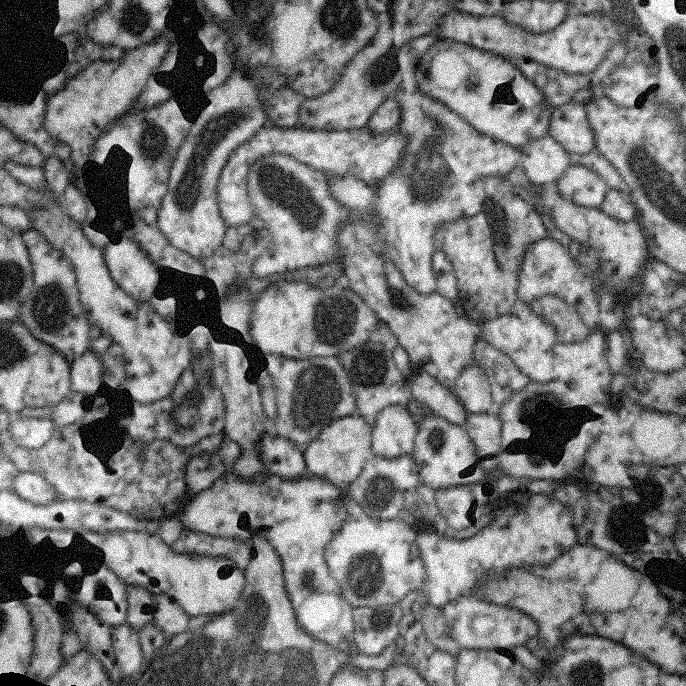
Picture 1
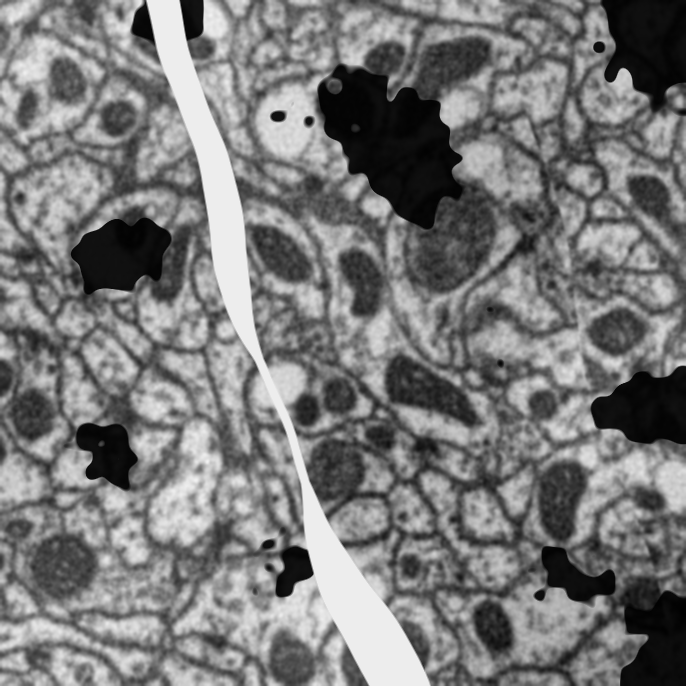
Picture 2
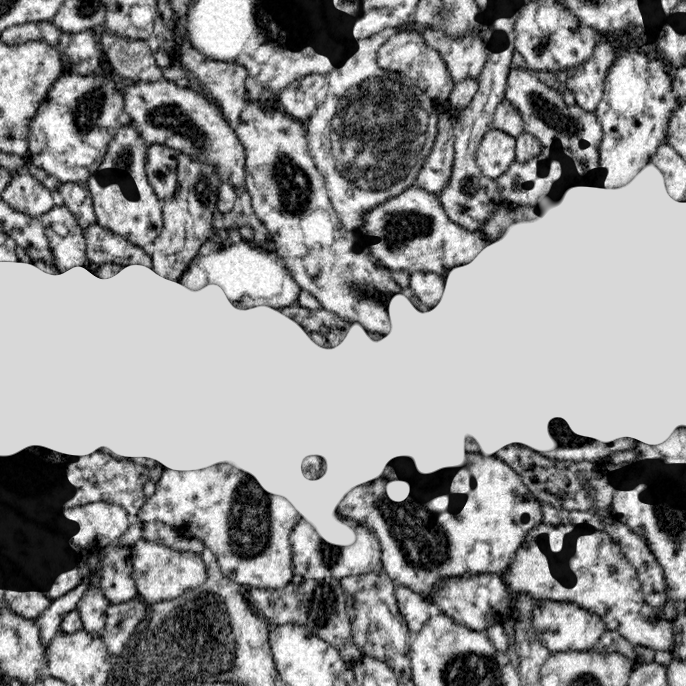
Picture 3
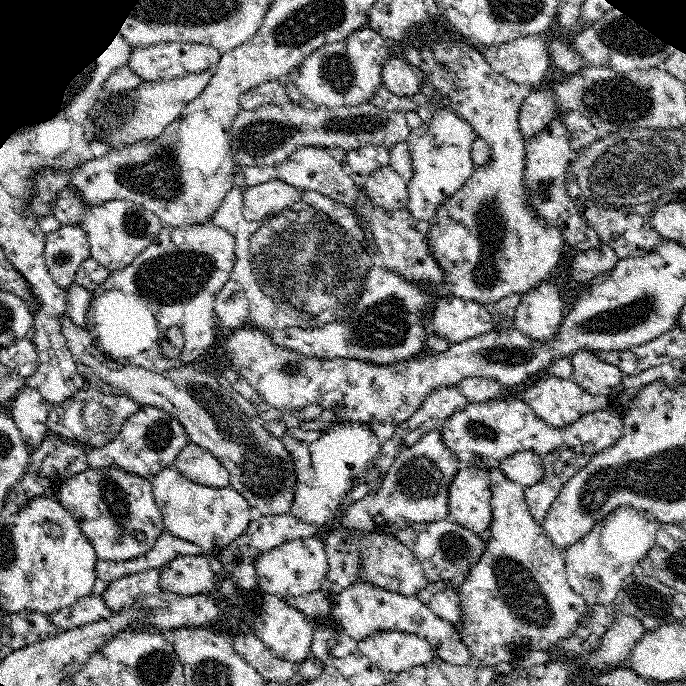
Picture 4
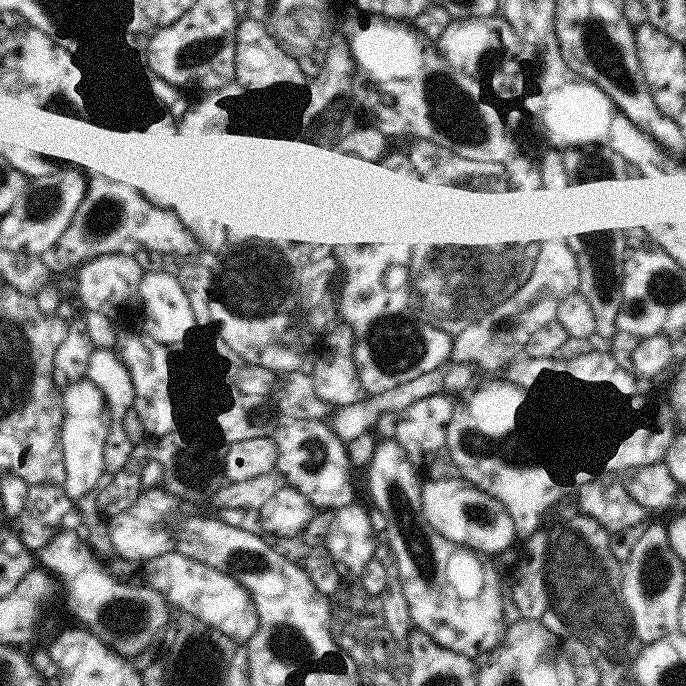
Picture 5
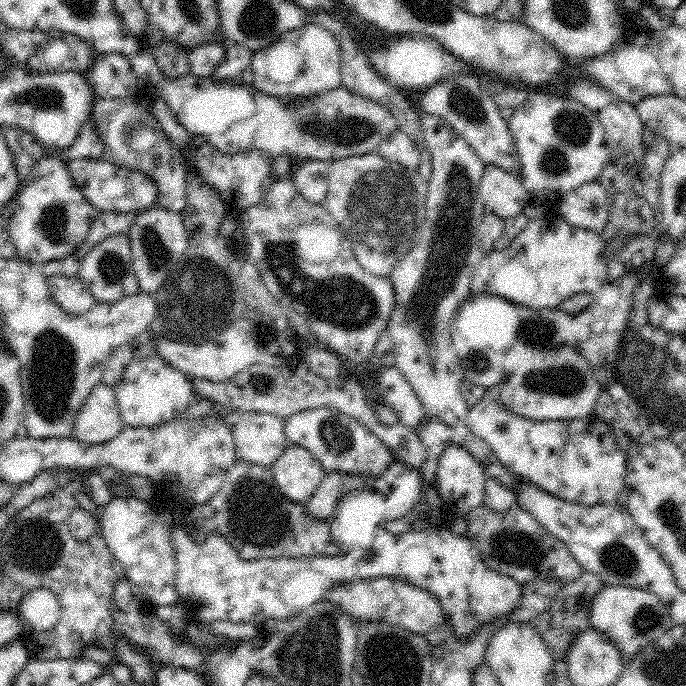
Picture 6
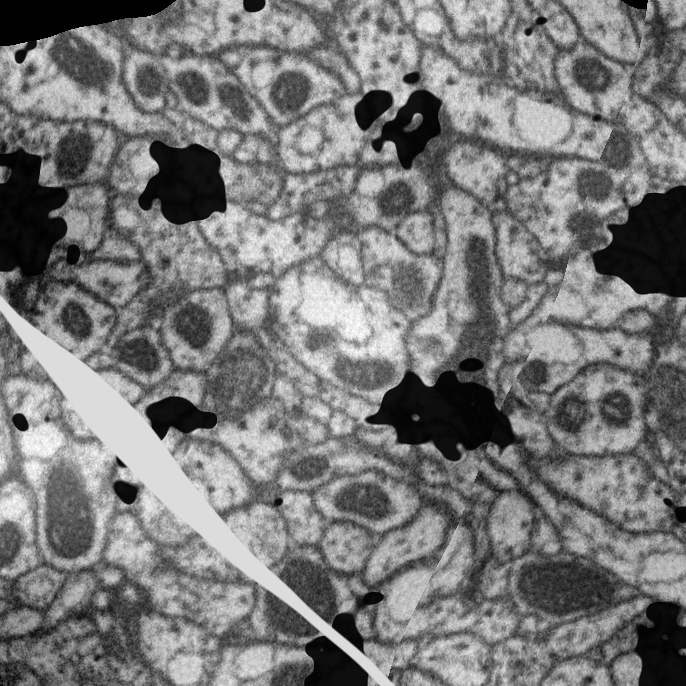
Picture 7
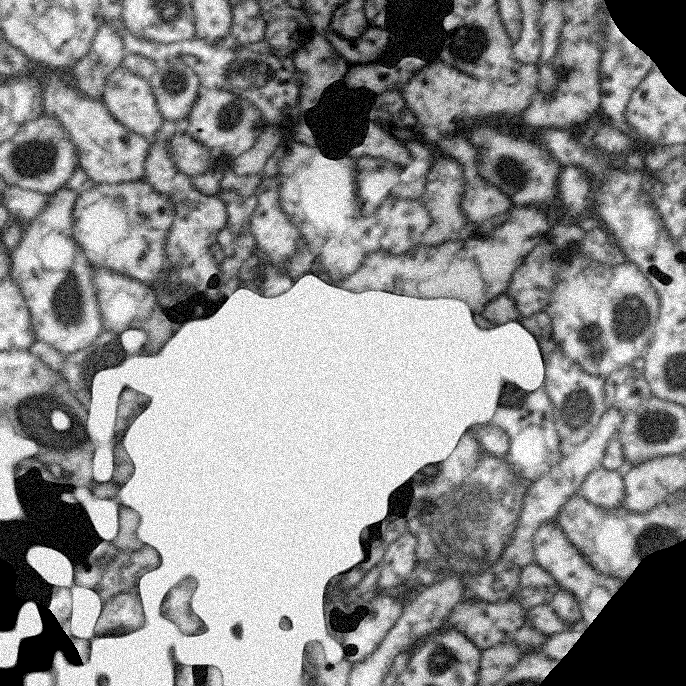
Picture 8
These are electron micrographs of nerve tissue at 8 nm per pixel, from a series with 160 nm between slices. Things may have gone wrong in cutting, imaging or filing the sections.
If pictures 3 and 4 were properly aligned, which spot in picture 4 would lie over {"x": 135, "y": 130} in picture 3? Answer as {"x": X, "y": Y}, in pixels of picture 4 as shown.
{"x": 157, "y": 457}

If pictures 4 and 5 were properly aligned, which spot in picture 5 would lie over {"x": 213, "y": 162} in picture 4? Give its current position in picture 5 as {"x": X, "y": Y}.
{"x": 566, "y": 128}

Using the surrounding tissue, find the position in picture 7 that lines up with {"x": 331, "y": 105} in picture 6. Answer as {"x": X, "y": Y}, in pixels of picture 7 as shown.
{"x": 359, "y": 176}

